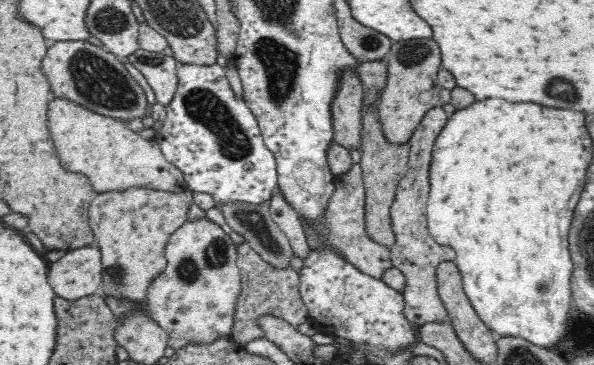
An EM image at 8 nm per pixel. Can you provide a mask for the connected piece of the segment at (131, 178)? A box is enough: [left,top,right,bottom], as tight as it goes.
[47,97,188,194]

